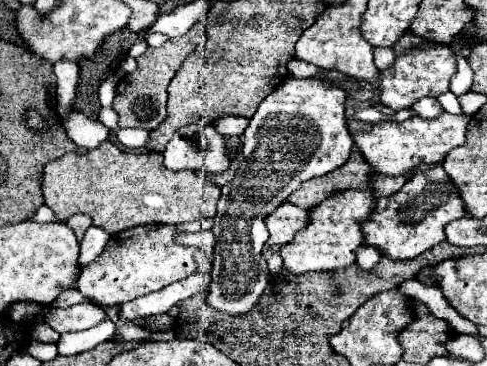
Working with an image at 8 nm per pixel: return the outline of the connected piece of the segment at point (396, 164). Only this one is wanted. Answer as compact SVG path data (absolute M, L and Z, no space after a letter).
M439 114L433 120L425 120L413 116L405 122L381 122L375 124L369 132L353 134L355 144L363 152L365 160L377 174L385 176L399 176L407 174L419 164L439 164L445 160L447 152L461 146L465 142L465 132L469 124L469 116L453 116L453 114Z

